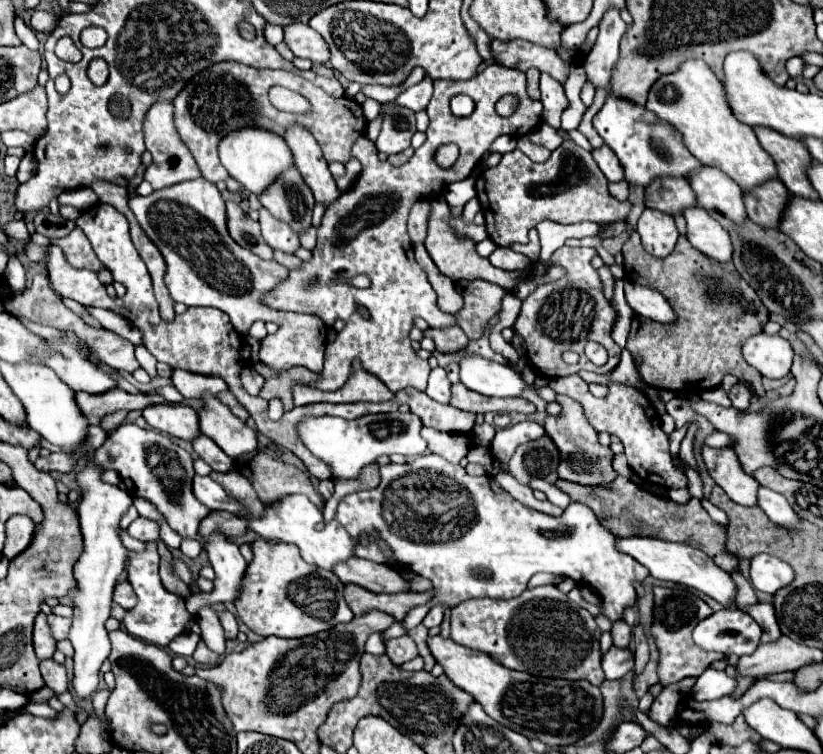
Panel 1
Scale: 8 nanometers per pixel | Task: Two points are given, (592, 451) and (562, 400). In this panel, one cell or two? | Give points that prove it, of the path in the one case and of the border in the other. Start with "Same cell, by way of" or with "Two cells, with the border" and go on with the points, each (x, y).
Same cell, by way of (571, 421)

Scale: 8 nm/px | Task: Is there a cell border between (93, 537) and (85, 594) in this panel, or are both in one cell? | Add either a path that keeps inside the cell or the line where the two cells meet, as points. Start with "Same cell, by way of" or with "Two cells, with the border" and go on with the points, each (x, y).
Same cell, by way of (92, 566)

